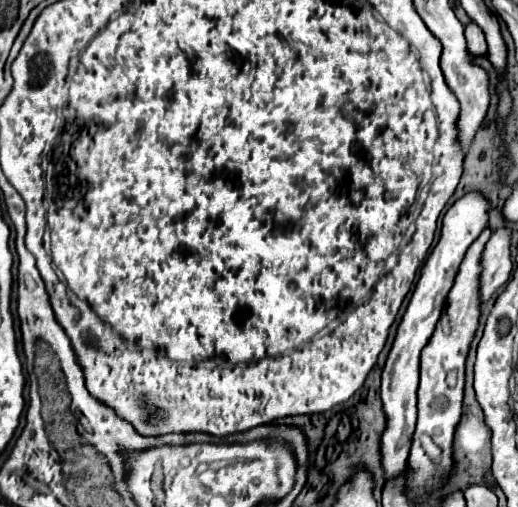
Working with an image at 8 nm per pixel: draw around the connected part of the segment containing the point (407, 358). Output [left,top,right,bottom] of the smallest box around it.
[382,190,490,478]

